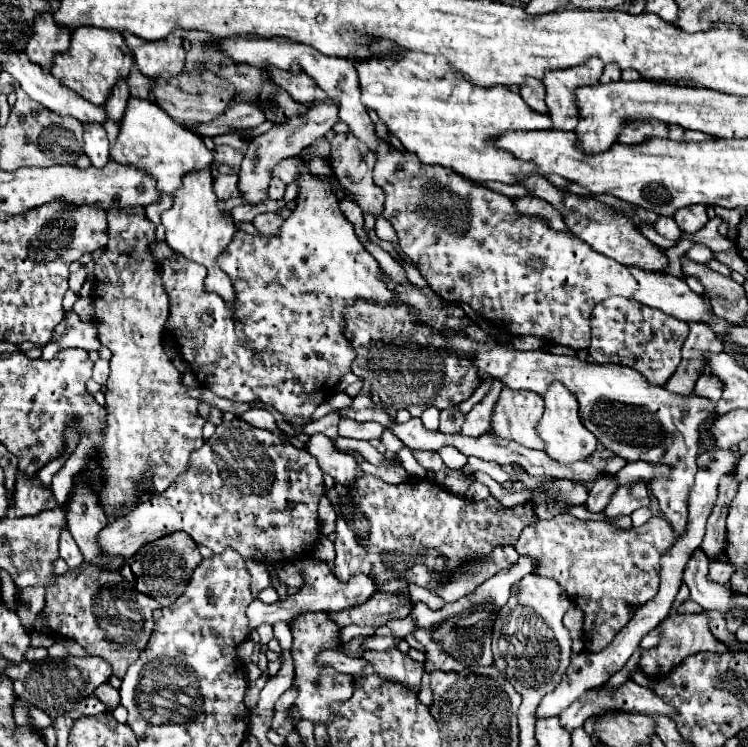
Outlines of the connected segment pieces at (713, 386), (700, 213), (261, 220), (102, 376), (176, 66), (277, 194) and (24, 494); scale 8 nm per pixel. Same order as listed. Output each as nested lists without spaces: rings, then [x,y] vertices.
[[[701,375],[697,379],[697,385],[695,385],[695,391],[693,391],[697,397],[705,397],[713,403],[717,403],[721,399],[721,393],[723,393],[723,381],[715,375]]]
[[[693,205],[693,207],[685,209],[685,211],[677,211],[673,219],[677,221],[681,231],[695,233],[695,231],[701,229],[701,225],[705,225],[705,221],[709,217],[707,217],[707,211],[705,211],[705,205]]]
[[[285,207],[281,211],[275,211],[275,213],[263,213],[263,215],[257,215],[251,223],[255,225],[255,229],[259,229],[259,233],[263,235],[275,235],[279,231],[279,227],[283,225],[283,221],[291,215],[291,211]]]
[[[97,359],[95,361],[95,367],[93,367],[93,379],[103,385],[107,381],[107,377],[109,377],[109,361]]]
[[[125,33],[123,37],[131,51],[135,47],[133,41],[137,41],[135,61],[145,75],[153,77],[165,73],[163,77],[171,77],[169,73],[179,73],[183,69],[185,49],[183,49],[183,37],[179,33],[171,33],[159,41],[143,41],[133,33]]]
[[[273,177],[273,179],[271,179],[271,185],[269,185],[269,189],[267,189],[269,199],[283,199],[283,193],[285,193],[285,183],[279,181],[277,177]]]
[[[21,473],[17,475],[13,503],[15,503],[15,517],[33,517],[57,505],[49,489],[41,487],[37,479],[31,481],[23,479]]]

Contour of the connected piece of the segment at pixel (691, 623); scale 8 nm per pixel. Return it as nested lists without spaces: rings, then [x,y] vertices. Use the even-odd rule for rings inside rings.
[[[671,615],[659,623],[659,643],[653,649],[647,649],[641,653],[639,669],[651,677],[659,679],[665,677],[669,671],[673,671],[685,657],[701,653],[701,651],[725,651],[727,647],[719,643],[713,633],[709,631],[709,619],[705,615]]]

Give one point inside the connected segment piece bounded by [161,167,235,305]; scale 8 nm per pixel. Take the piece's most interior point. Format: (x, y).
(196, 227)

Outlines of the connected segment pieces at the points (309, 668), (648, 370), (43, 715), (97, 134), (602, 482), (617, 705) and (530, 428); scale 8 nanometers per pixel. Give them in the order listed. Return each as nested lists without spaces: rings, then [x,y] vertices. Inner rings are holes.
[[[305,613],[303,617],[297,617],[295,621],[291,621],[289,627],[293,631],[293,649],[291,649],[293,661],[295,661],[293,687],[299,689],[299,697],[297,697],[295,705],[303,719],[327,725],[327,721],[331,717],[331,711],[329,711],[331,705],[337,701],[339,703],[347,701],[353,691],[351,675],[343,675],[343,673],[337,673],[333,667],[319,667],[315,663],[315,657],[321,649],[337,649],[339,647],[339,639],[337,639],[339,627],[333,621],[329,621],[329,617],[325,613]]]
[[[607,297],[595,305],[591,315],[589,355],[599,365],[625,365],[639,371],[651,385],[665,385],[681,361],[681,347],[689,335],[689,325],[659,309],[639,305],[625,297]]]
[[[30,703],[28,708],[31,718],[41,730],[46,729],[52,724],[50,716],[45,711]]]
[[[83,123],[83,141],[85,141],[85,155],[91,159],[95,167],[103,167],[109,161],[109,141],[103,125]]]
[[[601,477],[595,481],[593,489],[591,489],[591,497],[587,499],[587,509],[593,513],[599,513],[605,509],[605,505],[611,499],[611,493],[617,489],[617,483],[609,477]]]
[[[625,681],[623,685],[619,687],[597,687],[597,689],[591,689],[587,691],[583,697],[579,697],[571,707],[567,707],[559,719],[563,721],[563,727],[573,731],[577,727],[581,727],[587,719],[599,715],[601,711],[611,711],[611,709],[621,709],[621,711],[633,711],[633,713],[643,713],[643,715],[653,715],[653,713],[659,713],[659,715],[665,715],[665,717],[673,717],[675,715],[675,709],[671,709],[671,705],[667,705],[665,701],[657,699],[655,693],[647,687],[641,687],[637,685],[635,681]]]
[[[505,385],[491,413],[491,429],[497,435],[517,441],[525,447],[543,449],[543,441],[539,441],[539,435],[535,433],[535,425],[539,423],[541,415],[543,397],[539,393],[523,389],[515,391]]]

